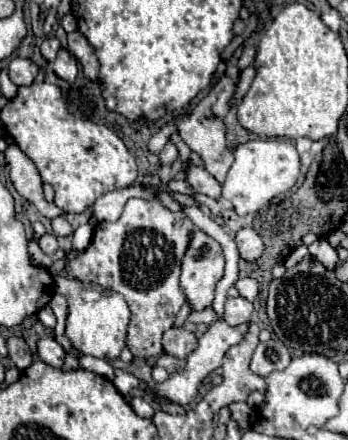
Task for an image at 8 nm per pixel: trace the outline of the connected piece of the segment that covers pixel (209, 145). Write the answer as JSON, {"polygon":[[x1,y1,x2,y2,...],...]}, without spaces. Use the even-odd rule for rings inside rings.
{"polygon":[[224,75,214,89,208,91,208,95,204,95,196,105,190,107,190,115,182,115,182,113,176,113,174,115,174,121,178,125,178,133,180,137,184,139,184,143,200,155,202,163,204,163,204,169,222,185,224,179,226,179,226,173,234,161,234,153,226,147,226,125,224,125,225,115,230,110,229,101,232,91,234,91,236,83],[214,105,217,105,217,113,214,113],[212,113,212,115,210,115]]}

